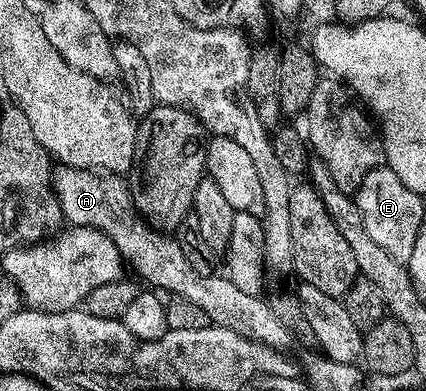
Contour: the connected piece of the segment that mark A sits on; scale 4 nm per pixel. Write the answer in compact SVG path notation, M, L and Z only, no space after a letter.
M60 164L52 167L51 175L55 200L61 205L61 218L67 220L69 226L90 226L103 231L119 248L122 259L138 274L136 277L142 283L150 282L153 285L150 287L166 295L182 298L203 308L214 326L231 328L231 332L252 342L261 342L273 350L288 351L293 338L272 305L268 301L265 303L264 297L247 296L247 292L235 288L227 276L217 278L216 273L195 272L187 256L183 256L183 248L176 237L162 232L142 217L133 202L130 183L122 175L109 172L102 176L96 170L80 170Z

